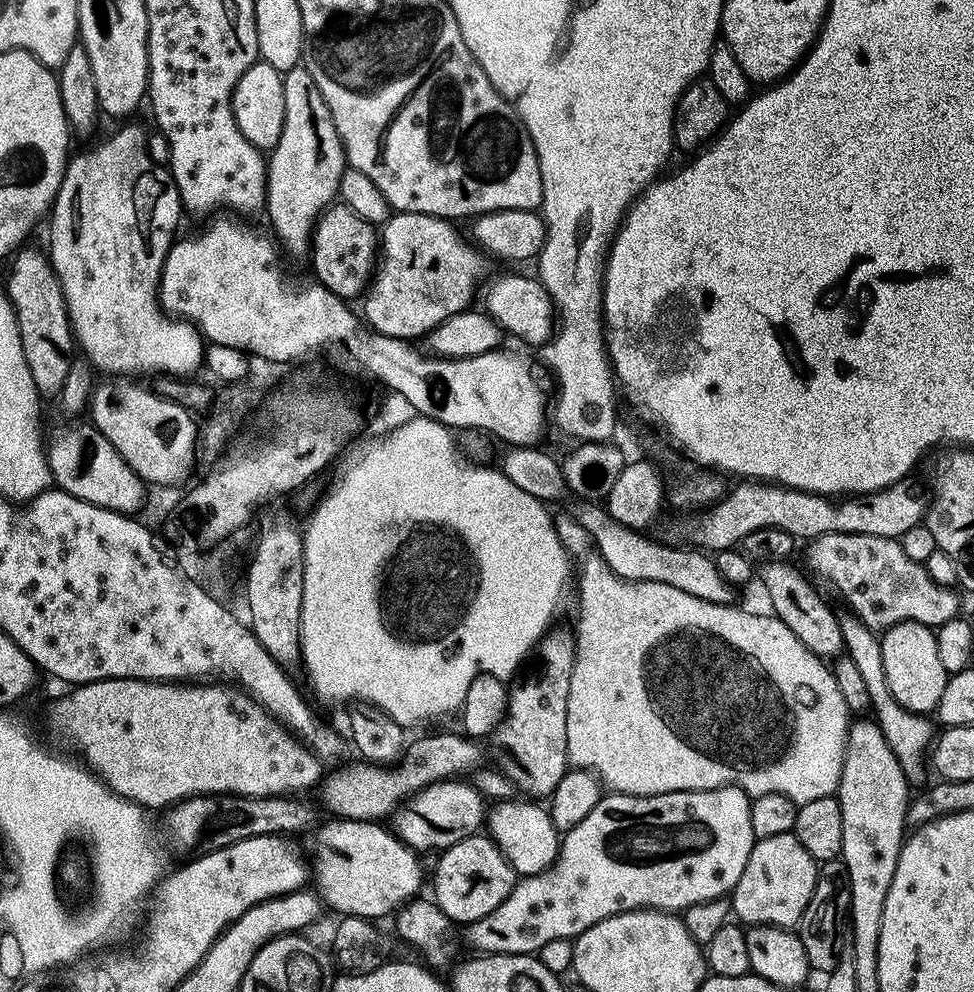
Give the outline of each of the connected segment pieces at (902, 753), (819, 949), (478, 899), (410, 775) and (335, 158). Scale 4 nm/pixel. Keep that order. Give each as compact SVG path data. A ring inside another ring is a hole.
M844 610L844 613L841 611L837 615L837 620L844 640L845 653L861 673L862 682L865 683L866 687L869 707L874 709L874 712L876 708L874 719L877 726L882 730L890 750L894 750L894 758L898 758L904 775L908 777L909 781L916 782L916 780L922 779L924 768L926 772L926 753L934 740L932 724L928 721L931 719L927 715L903 708L894 698L894 694L886 682L886 674L882 666L882 646L875 631L866 627L864 623L857 619L855 613L848 610Z
M843 859L825 860L819 865L816 874L814 894L802 914L798 925L798 935L806 950L809 969L816 968L821 974L827 974L838 966L842 944L850 928L850 909L852 891L848 889L848 871Z
M484 834L466 837L462 842L443 849L436 864L436 877L432 888L436 891L434 902L454 925L467 926L478 918L486 918L514 890L517 874L510 862L491 838Z
M440 732L437 736L424 736L420 741L416 740L411 745L410 750L404 752L402 763L399 766L381 766L369 762L359 762L360 764L341 763L339 766L336 766L341 766L341 768L334 769L329 776L327 773L319 781L318 789L320 788L321 800L319 800L319 803L321 805L324 803L332 811L331 815L336 818L379 821L381 818L384 818L380 816L386 815L387 812L389 814L395 813L401 802L407 801L413 792L419 792L427 784L436 784L440 780L450 780L459 777L461 774L471 773L473 769L479 769L481 767L480 748L476 745L477 741L469 738L467 735L459 735L455 736L452 732Z
M302 66L283 73L284 97L286 98L286 118L282 126L282 138L278 138L276 147L271 149L267 157L268 165L268 198L266 201L266 217L272 223L271 231L278 241L279 247L292 256L307 257L310 252L314 225L320 213L337 199L340 191L340 179L346 167L344 143L340 140L338 130L334 126L334 118L310 74Z

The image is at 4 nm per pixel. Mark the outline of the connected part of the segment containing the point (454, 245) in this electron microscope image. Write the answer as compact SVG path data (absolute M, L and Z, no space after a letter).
M396 212L384 221L378 236L378 263L362 296L363 319L372 332L412 342L415 336L427 337L446 318L469 311L476 283L485 279L486 256L466 236L464 241L456 228L443 216L417 212Z

